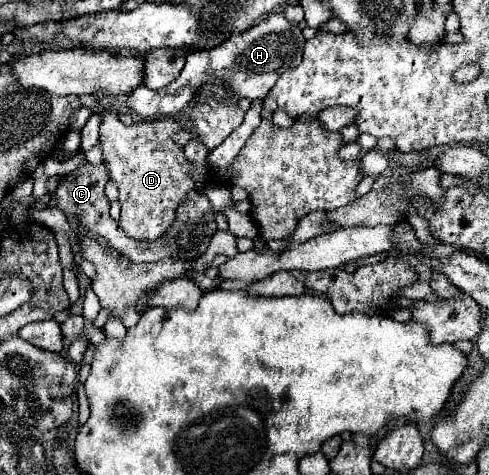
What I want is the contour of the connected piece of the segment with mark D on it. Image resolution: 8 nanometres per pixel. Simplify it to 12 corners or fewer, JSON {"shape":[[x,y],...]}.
{"shape":[[101,99],[119,227],[159,239],[197,183],[173,119],[127,127]]}

